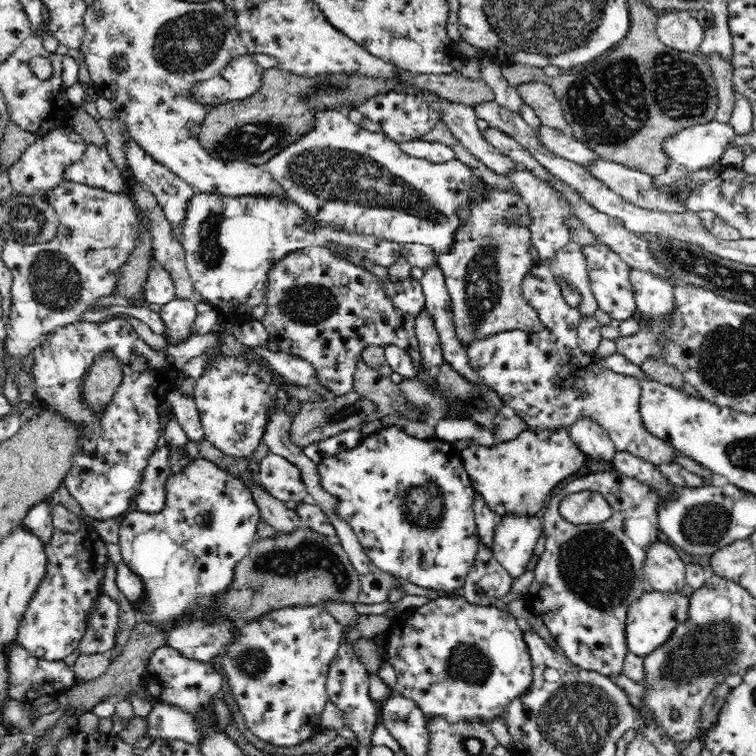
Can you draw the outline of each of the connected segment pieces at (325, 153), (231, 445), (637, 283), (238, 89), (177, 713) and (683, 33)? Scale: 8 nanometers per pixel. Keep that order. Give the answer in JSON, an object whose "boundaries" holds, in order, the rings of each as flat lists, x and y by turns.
{"boundaries":[[[331,105,313,109,313,124,308,130,277,152,263,167,280,183,286,197,306,211,312,220,320,220,348,235,371,235,400,246,422,244,431,247,437,258,451,252,454,245,454,234,461,226,456,213,458,208,474,204,486,194,484,181,460,160,454,158,436,163,410,156,389,136,354,124,346,112]],[[211,354,206,358,205,372,196,380,193,399,199,412,201,426,203,427,204,440,208,440,219,448,224,455,236,458,248,458,254,456,254,450,258,448,260,440,263,440,264,431,270,422,271,409,274,404,284,404,289,400,288,393,274,383,269,368,259,364,256,360,247,360,242,355]],[[632,269,629,281,639,314,658,318,673,309,673,285,670,281,642,269]],[[250,54,239,56,229,61,211,79,195,81,184,95,201,106,246,100,260,90,264,70,250,57]],[[156,702,152,711,147,716,147,720,147,735,149,737,163,737,165,740,184,740,189,744,194,744,200,748,200,744,198,744,198,742,202,740,202,732,198,731,198,724,194,723,194,720,192,720,192,718,185,714,180,708]],[[673,10,659,14,657,35,670,49,680,52,695,52,701,45,704,30,695,13,687,10]]]}

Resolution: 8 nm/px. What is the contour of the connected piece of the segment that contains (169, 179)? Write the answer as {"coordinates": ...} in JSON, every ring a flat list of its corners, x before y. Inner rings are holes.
{"coordinates":[[132,140,125,142,125,157,127,168,130,168,130,172,133,172,132,178,142,183,142,186,155,195,166,219,170,221,170,225,173,227,173,236,181,242,181,221,185,217,185,207,188,204,189,197,195,195,192,191,192,185,182,180,177,174,174,174,167,166,156,162,143,148,133,143]]}

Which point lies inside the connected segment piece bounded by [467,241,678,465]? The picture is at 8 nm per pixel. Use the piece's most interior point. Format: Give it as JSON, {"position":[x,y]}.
{"position":[543,375]}

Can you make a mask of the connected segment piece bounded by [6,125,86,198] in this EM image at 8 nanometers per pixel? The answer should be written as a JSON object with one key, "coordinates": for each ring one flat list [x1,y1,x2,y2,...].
{"coordinates":[[71,125,58,126,52,132,48,132,46,136,37,138,36,142,32,146,28,146,22,156,18,158,18,162,6,170,10,176,14,193,40,195,44,198,45,192,64,181,66,168,71,169,72,165,80,160,85,151,85,144,86,142]]}

